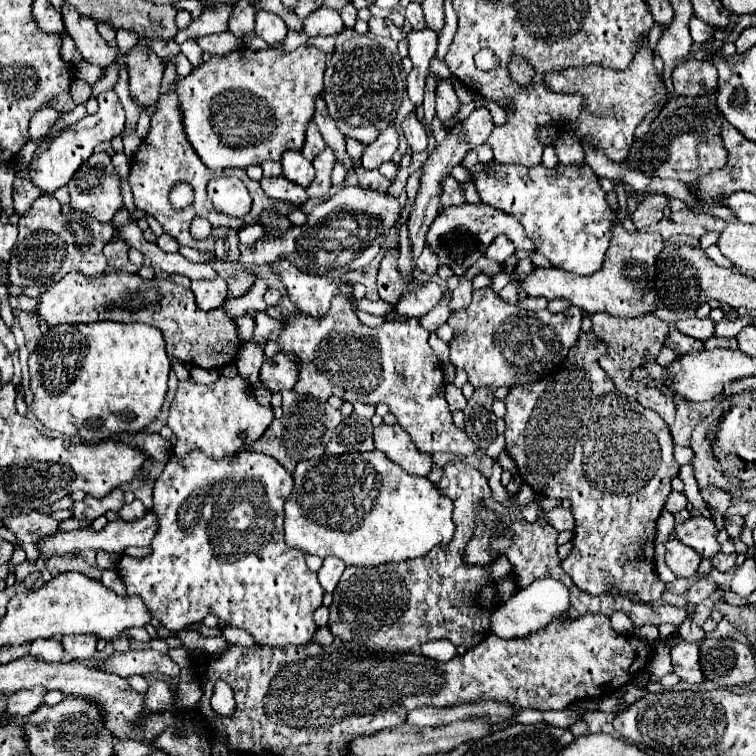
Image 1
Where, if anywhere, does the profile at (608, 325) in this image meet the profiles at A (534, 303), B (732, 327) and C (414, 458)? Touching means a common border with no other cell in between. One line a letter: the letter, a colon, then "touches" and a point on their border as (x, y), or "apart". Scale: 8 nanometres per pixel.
A: apart
B: apart
C: apart

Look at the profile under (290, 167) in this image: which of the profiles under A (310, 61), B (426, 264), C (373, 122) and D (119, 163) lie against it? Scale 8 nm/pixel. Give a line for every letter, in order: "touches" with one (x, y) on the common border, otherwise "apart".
A: touches (288, 150)
B: apart
C: apart
D: apart

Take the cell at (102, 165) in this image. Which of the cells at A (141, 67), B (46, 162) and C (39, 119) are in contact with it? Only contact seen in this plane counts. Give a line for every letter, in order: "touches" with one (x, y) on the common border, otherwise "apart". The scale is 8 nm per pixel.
A: apart
B: touches (79, 168)
C: apart

